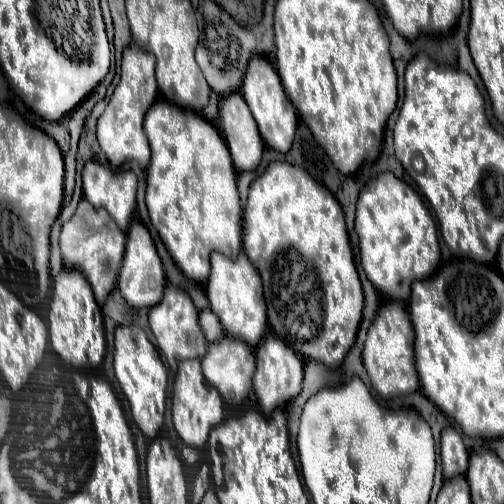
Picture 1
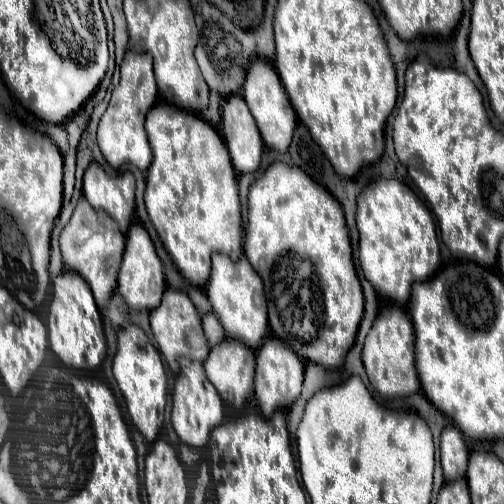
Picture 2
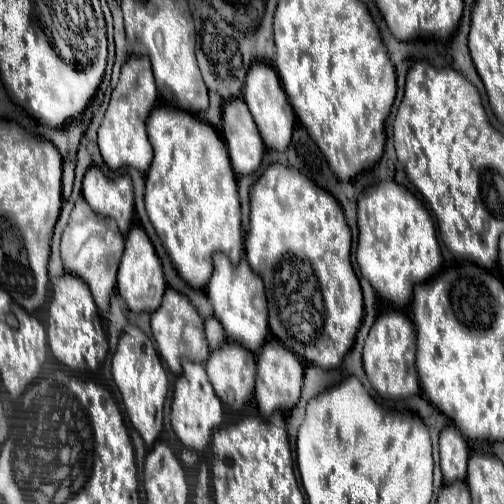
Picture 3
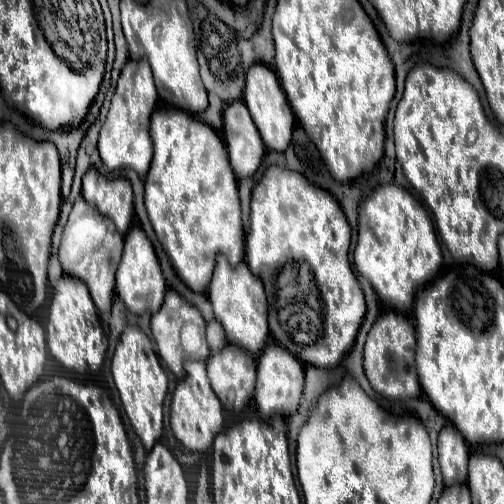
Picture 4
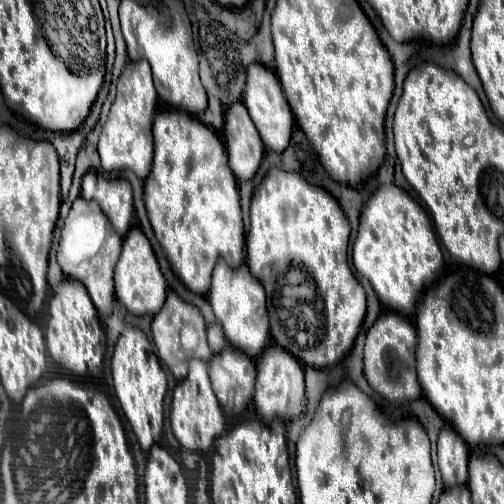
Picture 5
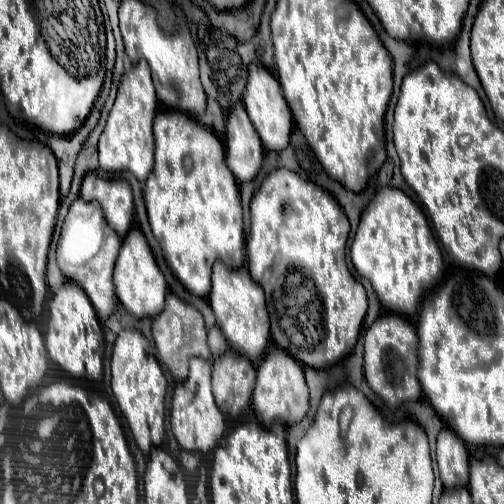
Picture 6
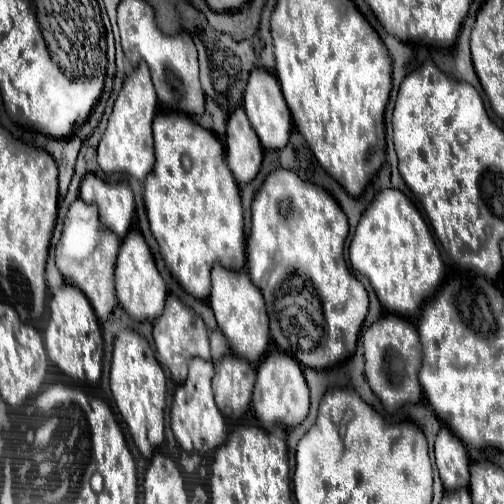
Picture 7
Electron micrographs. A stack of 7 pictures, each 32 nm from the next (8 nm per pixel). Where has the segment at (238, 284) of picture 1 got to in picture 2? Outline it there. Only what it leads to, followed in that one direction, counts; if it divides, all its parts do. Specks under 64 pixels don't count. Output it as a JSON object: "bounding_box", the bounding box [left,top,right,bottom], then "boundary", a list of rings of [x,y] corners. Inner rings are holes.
{"bounding_box":[206,254,268,350],"boundary":[[[224,254],[212,256],[212,276],[208,280],[206,296],[212,304],[212,312],[224,326],[226,338],[240,340],[248,348],[256,350],[260,348],[262,340],[268,334],[268,312],[266,312],[266,298],[264,298],[264,286],[260,276],[254,272],[254,268],[244,260],[244,256],[238,262],[232,262]]]}

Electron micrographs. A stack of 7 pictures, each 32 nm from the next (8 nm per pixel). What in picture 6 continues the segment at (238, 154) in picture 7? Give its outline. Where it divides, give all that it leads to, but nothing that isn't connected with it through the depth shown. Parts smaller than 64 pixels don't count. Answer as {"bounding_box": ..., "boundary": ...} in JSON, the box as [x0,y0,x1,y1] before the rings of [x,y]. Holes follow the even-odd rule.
{"bounding_box":[226,104,264,182],"boundary":[[[236,104],[226,122],[226,162],[232,170],[234,178],[242,182],[250,182],[262,164],[264,148],[256,132],[252,132],[252,124],[248,124],[248,116],[244,116],[244,106]]]}

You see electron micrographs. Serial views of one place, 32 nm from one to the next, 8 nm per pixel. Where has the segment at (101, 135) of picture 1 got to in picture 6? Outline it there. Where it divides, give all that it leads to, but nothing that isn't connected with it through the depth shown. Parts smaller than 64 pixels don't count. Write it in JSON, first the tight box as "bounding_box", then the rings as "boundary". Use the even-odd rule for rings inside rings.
{"bounding_box":[98,62,156,182],"boundary":[[[138,62],[130,72],[122,76],[118,98],[110,110],[106,128],[98,142],[98,162],[104,172],[132,172],[140,182],[148,178],[148,172],[154,164],[154,138],[152,138],[152,120],[156,114],[156,92],[150,78],[148,64]]]}

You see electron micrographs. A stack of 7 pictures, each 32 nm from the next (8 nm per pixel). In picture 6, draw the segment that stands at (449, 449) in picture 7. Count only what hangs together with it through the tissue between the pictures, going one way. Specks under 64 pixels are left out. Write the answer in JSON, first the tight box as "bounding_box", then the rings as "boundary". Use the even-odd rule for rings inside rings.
{"bounding_box":[436,426,468,488],"boundary":[[[444,426],[436,440],[436,464],[444,488],[468,486],[468,450],[464,442]]]}

